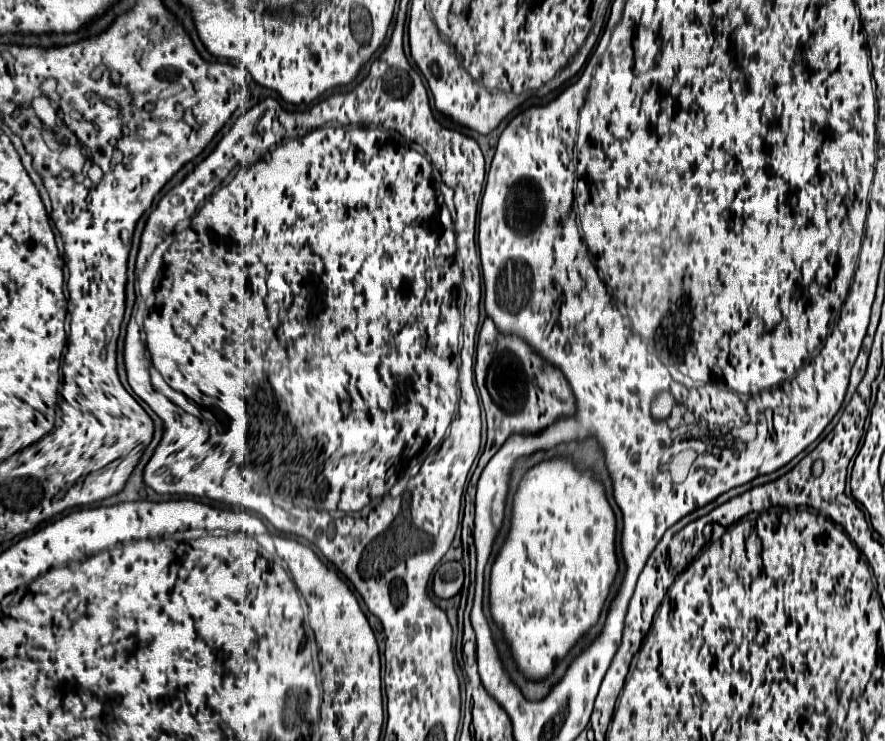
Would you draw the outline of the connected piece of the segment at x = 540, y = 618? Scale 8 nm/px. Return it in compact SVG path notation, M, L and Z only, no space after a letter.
M569 458L545 460L531 468L515 494L511 532L491 570L491 616L511 644L517 666L531 680L551 674L555 664L599 620L615 574L615 514L603 486L593 480L591 472L577 472Z

